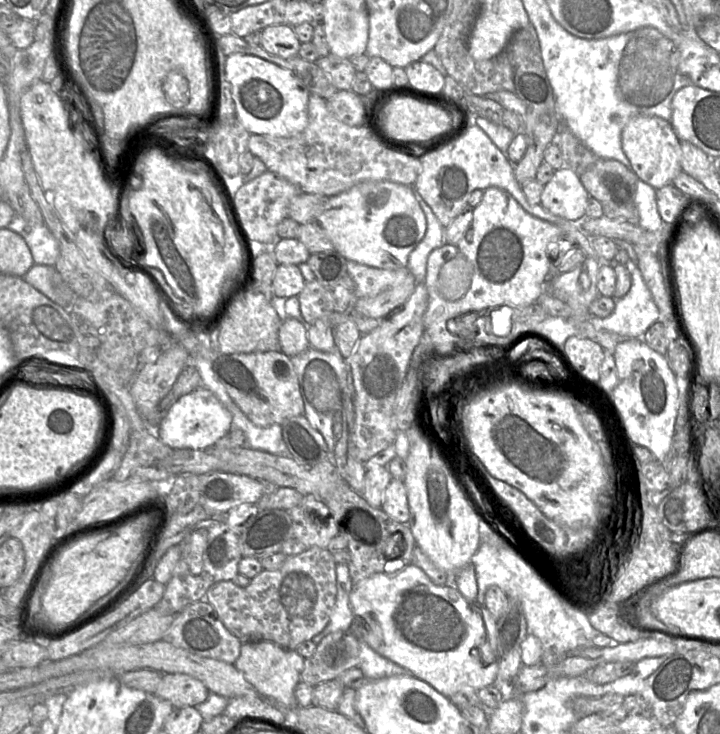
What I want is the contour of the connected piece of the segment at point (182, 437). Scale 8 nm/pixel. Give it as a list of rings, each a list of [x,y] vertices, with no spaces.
[[[200,386],[180,397],[164,414],[158,437],[172,449],[207,449],[233,429],[232,414],[207,388]]]

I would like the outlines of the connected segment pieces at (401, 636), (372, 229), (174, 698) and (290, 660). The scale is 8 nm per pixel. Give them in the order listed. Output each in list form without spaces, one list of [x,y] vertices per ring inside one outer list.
[[[411,563],[401,572],[375,573],[361,580],[353,586],[349,597],[354,614],[352,629],[359,640],[442,695],[450,697],[465,688],[478,691],[496,683],[496,620],[484,605],[469,602],[454,585],[436,585],[421,568]]]
[[[365,181],[328,196],[320,207],[316,222],[331,240],[333,248],[348,261],[381,269],[405,268],[410,253],[427,229],[419,198],[412,185]]]
[[[163,674],[154,694],[169,701],[174,708],[195,707],[207,700],[208,688],[187,674]]]
[[[259,641],[242,643],[240,655],[233,665],[261,697],[282,709],[294,709],[297,706],[295,689],[301,681],[304,661],[295,650],[283,648],[270,641]]]

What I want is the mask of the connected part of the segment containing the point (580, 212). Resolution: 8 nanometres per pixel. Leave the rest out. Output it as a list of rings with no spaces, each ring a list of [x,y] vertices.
[[[564,167],[555,171],[551,180],[544,185],[541,194],[541,205],[550,213],[567,220],[577,220],[586,216],[590,195],[583,186],[580,176],[571,168]]]

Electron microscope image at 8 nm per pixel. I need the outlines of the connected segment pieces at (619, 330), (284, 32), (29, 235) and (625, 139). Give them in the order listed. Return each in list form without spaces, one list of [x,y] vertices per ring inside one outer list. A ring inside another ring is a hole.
[[[629,259],[625,267],[631,273],[630,290],[616,300],[615,309],[610,316],[591,317],[591,324],[596,330],[607,330],[622,337],[642,338],[658,321],[659,310],[637,264]]]
[[[287,23],[270,25],[261,30],[260,46],[268,53],[281,58],[297,56],[301,42]]]
[[[15,214],[6,229],[19,234],[24,239],[35,265],[55,265],[60,255],[59,245],[45,224],[30,226],[20,215]]]
[[[657,116],[633,117],[623,128],[621,140],[622,149],[631,164],[631,169],[640,180],[655,189],[672,184],[673,179],[682,171],[682,141],[670,121]]]

